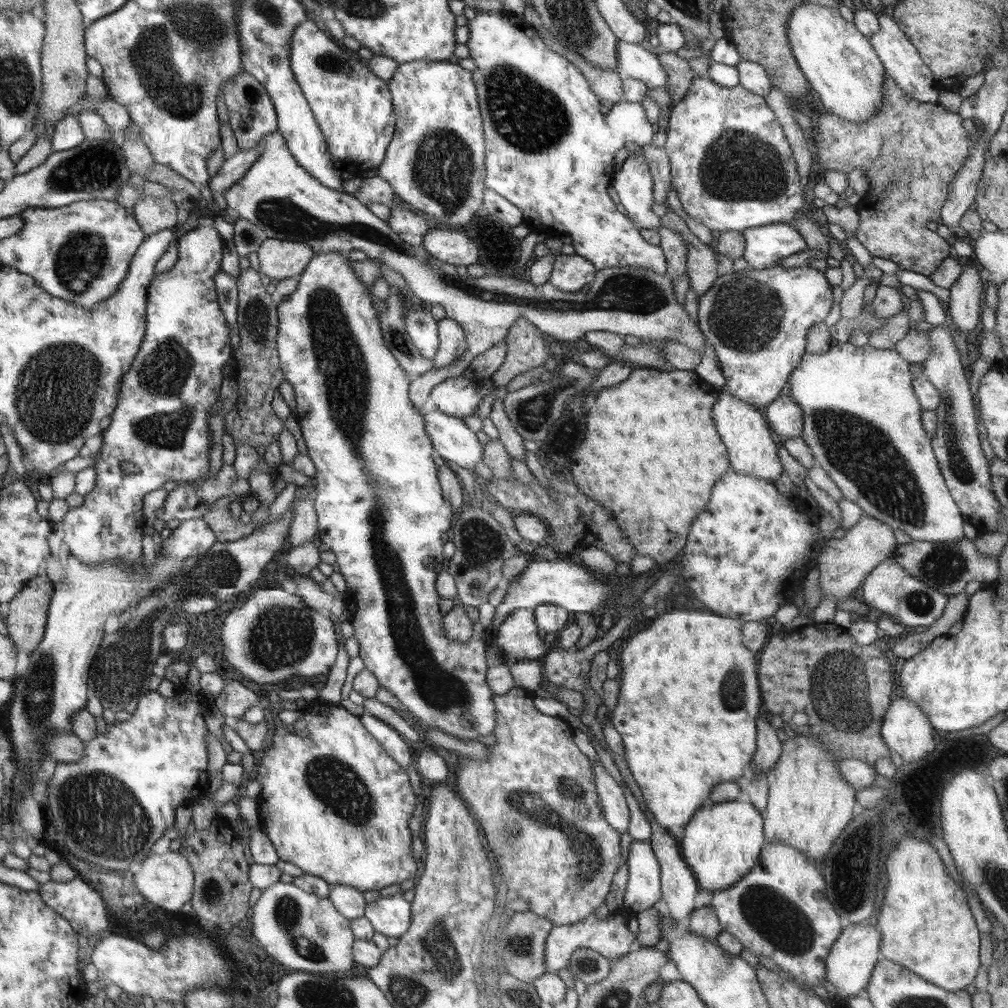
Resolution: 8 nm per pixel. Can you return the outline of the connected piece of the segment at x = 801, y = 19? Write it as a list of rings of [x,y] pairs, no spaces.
[[[804,1],[787,22],[791,52],[812,90],[820,96],[824,110],[854,124],[868,122],[882,106],[885,68],[854,23],[847,22],[839,11]]]

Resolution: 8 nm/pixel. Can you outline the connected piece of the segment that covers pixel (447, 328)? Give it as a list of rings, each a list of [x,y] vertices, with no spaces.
[[[446,317],[437,321],[439,347],[433,358],[433,368],[442,369],[459,358],[467,351],[467,340],[463,328],[453,318]]]

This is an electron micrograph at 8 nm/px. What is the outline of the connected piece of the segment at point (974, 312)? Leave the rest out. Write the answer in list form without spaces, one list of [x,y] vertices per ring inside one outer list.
[[[964,265],[962,274],[949,288],[949,303],[946,304],[946,314],[956,324],[958,332],[972,332],[981,322],[980,300],[986,289],[986,281],[980,279],[976,266]]]

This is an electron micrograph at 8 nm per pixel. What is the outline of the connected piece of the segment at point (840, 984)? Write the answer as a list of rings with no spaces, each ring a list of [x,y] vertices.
[[[868,922],[847,923],[844,926],[825,958],[826,981],[832,982],[840,996],[858,997],[858,993],[865,990],[874,966],[884,958],[879,951],[880,941],[880,931],[876,926],[868,925]]]

